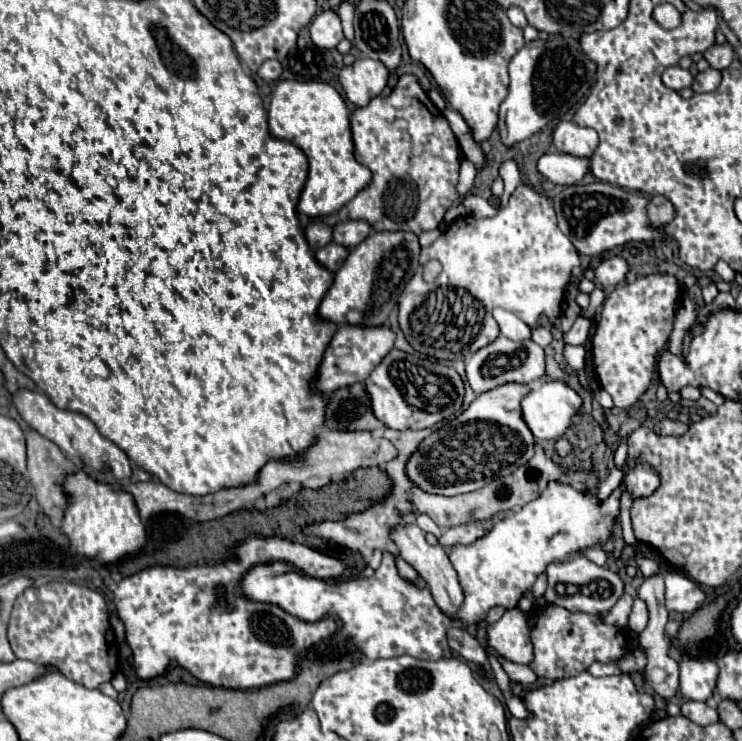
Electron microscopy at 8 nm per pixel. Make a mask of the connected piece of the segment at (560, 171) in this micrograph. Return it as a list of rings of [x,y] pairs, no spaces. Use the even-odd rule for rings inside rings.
[[[543,154],[537,162],[537,172],[559,186],[571,186],[579,182],[587,170],[587,158],[577,158],[569,154]]]

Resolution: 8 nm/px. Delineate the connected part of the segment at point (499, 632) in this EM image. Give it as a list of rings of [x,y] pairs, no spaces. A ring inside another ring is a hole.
[[[517,606],[505,610],[505,614],[487,628],[487,636],[489,636],[489,644],[503,658],[517,664],[529,664],[533,660],[527,614]]]

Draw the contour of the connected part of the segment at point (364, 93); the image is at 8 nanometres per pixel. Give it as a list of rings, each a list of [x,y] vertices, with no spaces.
[[[361,58],[353,66],[345,66],[339,74],[339,82],[347,98],[357,106],[367,106],[367,102],[383,92],[387,86],[389,70],[371,58]]]

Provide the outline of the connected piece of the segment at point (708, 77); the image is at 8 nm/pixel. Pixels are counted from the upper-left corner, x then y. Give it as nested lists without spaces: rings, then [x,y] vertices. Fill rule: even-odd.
[[[707,68],[705,72],[699,72],[691,84],[693,92],[713,92],[721,82],[721,72]]]

